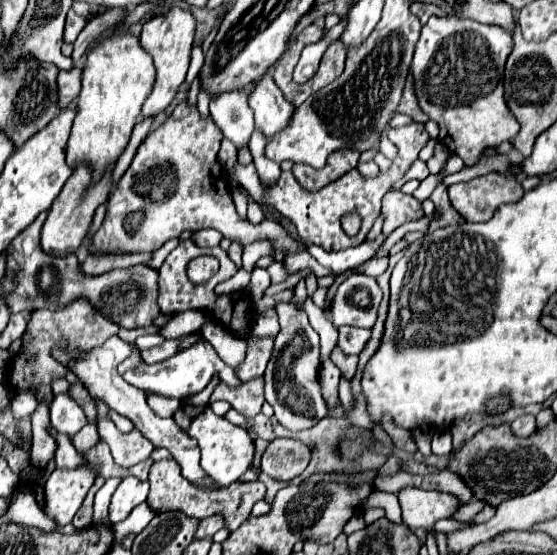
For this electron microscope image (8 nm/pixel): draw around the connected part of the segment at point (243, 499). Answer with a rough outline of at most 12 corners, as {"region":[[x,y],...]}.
{"region":[[173,458],[149,472],[153,512],[205,520],[229,532],[265,498],[265,484],[197,490]]}

